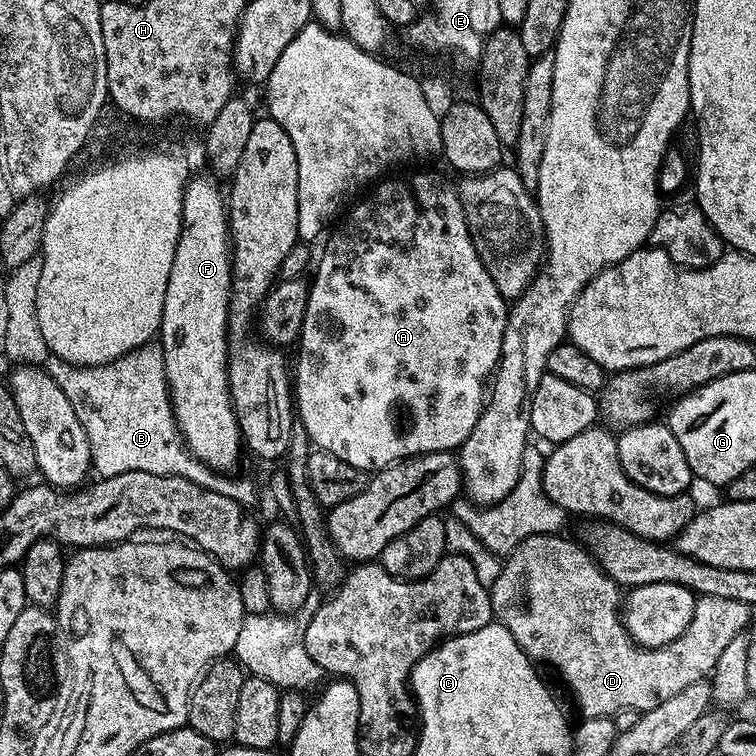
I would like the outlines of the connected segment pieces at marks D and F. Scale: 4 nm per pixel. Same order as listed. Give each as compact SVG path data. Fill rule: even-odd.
M549 534L547 536L531 536L530 538L526 538L514 551L507 553L506 559L501 566L501 572L490 589L490 595L492 597L493 617L495 617L499 624L506 626L506 630L510 630L510 634L514 634L514 642L518 642L518 646L522 646L522 650L527 654L529 660L533 662L539 662L541 660L542 663L549 664L550 667L557 668L560 671L561 678L568 683L568 688L572 691L572 696L576 699L577 706L584 711L583 715L585 717L615 717L617 715L616 712L622 711L623 708L633 708L633 713L636 714L649 712L654 706L666 702L666 698L674 698L674 694L679 694L681 690L686 690L686 686L711 677L714 666L722 654L722 650L726 650L726 645L749 627L750 621L748 621L748 615L750 615L750 609L748 605L742 602L734 602L734 598L702 596L696 601L694 618L690 618L690 626L686 626L684 633L678 638L674 638L674 642L670 642L661 648L641 648L640 645L633 642L630 634L624 629L621 585L615 584L600 569L599 564L596 563L596 560L593 558L592 553L588 551L587 547L581 546L579 543L577 544L572 540L567 540L564 534Z
M193 175L184 185L184 227L180 229L174 266L170 266L158 343L164 352L172 412L184 444L207 468L228 474L240 460L240 448L242 452L240 427L232 408L232 395L228 392L232 245L225 193L220 193L217 181L208 176Z

